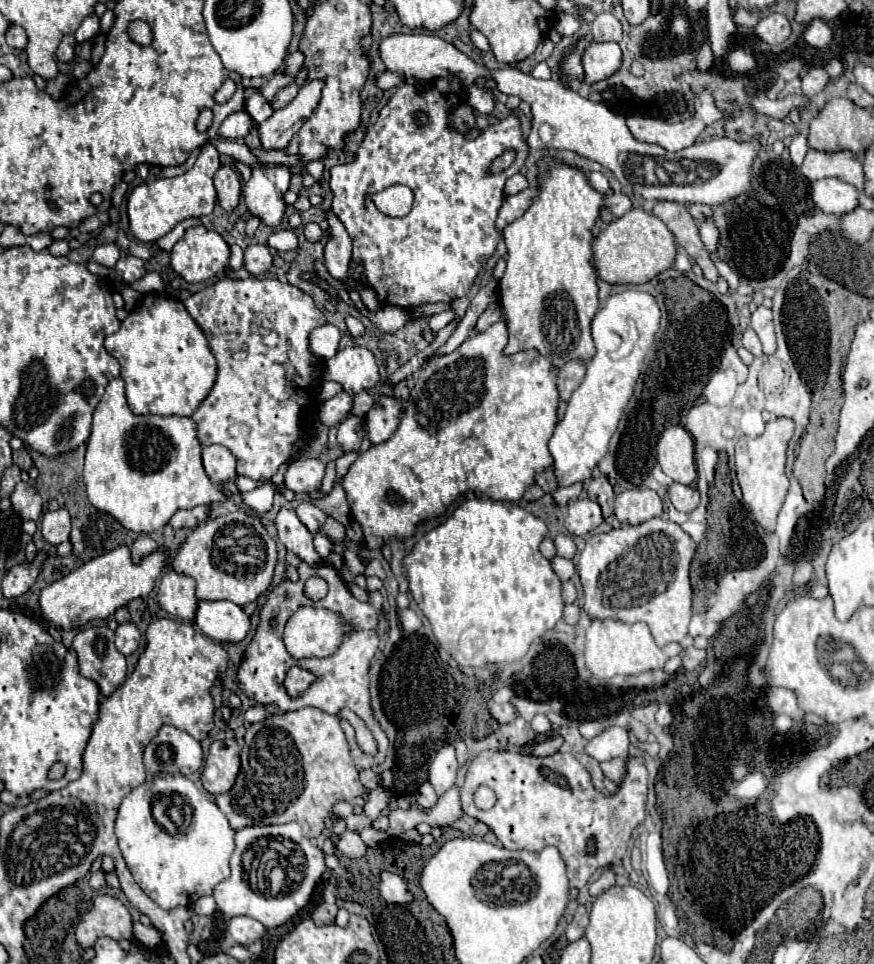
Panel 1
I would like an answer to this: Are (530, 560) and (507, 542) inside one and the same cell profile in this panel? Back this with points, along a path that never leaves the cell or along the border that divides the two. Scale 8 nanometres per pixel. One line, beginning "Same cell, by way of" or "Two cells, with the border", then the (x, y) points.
Same cell, by way of (516, 557)

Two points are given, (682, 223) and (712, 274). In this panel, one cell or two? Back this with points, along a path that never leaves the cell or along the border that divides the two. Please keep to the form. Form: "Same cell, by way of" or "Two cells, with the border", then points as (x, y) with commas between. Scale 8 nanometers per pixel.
Same cell, by way of (698, 247)

